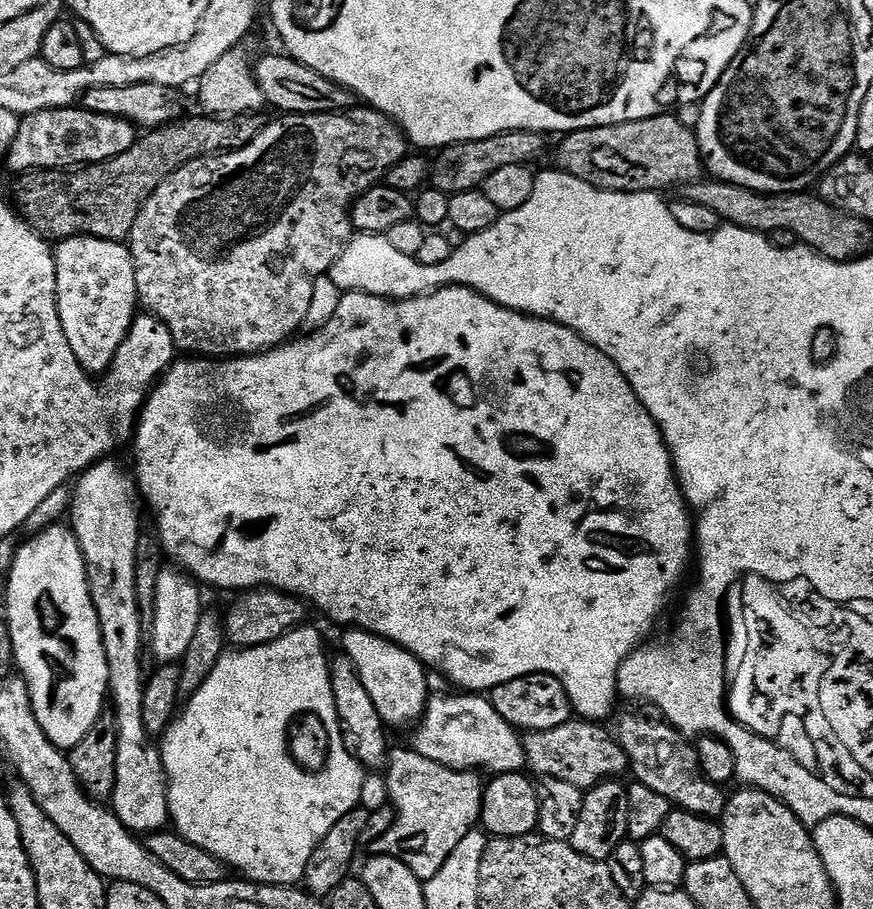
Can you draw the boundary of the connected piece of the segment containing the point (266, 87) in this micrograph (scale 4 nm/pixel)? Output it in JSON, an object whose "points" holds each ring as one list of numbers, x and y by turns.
{"points":[[264,56,255,61,254,71,265,101,273,104,277,113,309,116,315,112,343,112,353,107,354,97,347,88,322,78,322,74,310,70,310,66,298,62,293,56]]}

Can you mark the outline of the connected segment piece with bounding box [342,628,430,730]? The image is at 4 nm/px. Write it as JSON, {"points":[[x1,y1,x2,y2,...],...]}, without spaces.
{"points":[[353,628,345,633,343,655,348,656,354,662,358,670,358,678,362,678,362,686,366,686,366,691,370,693,374,706,378,706,378,714,384,720,385,725,392,730,404,728,407,724,415,725,428,711,430,699,429,673,422,661,414,658,414,654,410,654,402,646,376,636,372,632]]}

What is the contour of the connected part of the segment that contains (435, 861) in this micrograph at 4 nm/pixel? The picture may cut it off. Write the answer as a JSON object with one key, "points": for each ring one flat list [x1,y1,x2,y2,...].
{"points":[[415,750,393,751,386,765,387,772,388,800,394,802,395,820,389,830,370,845,371,855,398,858,398,862,414,870,421,882,434,878,434,874,442,870,446,858,450,858,450,853,457,848,458,842,462,842,462,838,466,838,466,834,470,834,480,824,485,781,476,772,447,768,430,758,422,758]]}

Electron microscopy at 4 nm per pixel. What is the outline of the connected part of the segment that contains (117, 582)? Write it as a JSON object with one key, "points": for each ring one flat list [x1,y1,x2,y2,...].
{"points":[[116,458,96,461,92,467,80,473,75,481,70,527,76,536,80,553,84,555,84,565,88,571,90,594,106,650,110,708,116,713,118,766,110,808,129,832,151,834,167,829,170,817,168,775,157,741,147,732,142,720,146,672,144,674,140,666,140,651,146,648,146,630,140,621,134,594,136,551,142,535,142,497,135,475,112,459]]}

